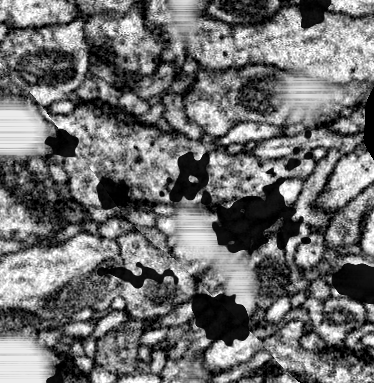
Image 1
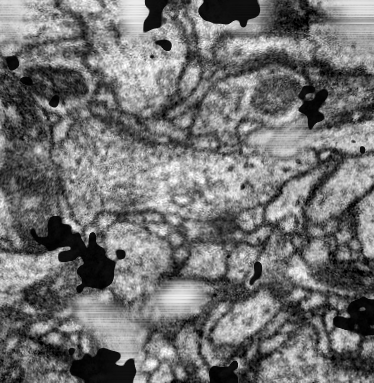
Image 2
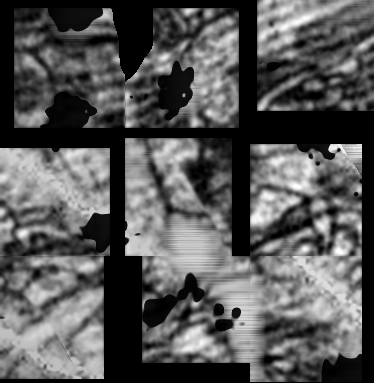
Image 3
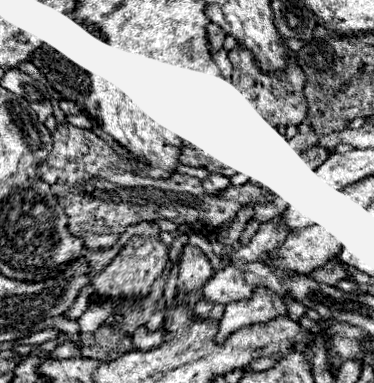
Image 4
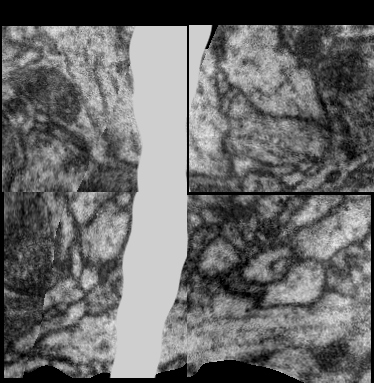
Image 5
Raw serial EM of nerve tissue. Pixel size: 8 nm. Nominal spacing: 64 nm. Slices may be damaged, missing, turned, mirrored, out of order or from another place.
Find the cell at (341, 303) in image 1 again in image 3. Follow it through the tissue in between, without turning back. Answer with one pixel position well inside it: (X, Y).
(343, 245)

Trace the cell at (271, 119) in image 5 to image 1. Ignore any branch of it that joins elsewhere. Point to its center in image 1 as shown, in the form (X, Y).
(264, 94)

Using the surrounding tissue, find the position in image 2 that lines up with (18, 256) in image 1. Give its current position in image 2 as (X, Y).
(5, 253)

